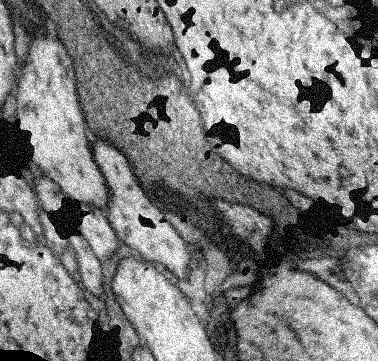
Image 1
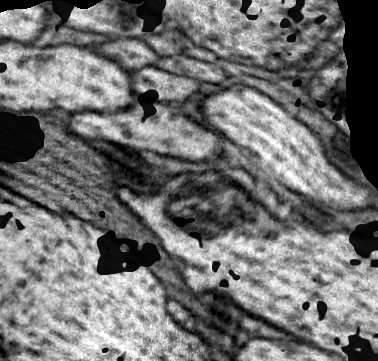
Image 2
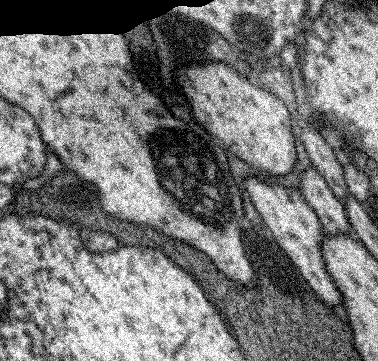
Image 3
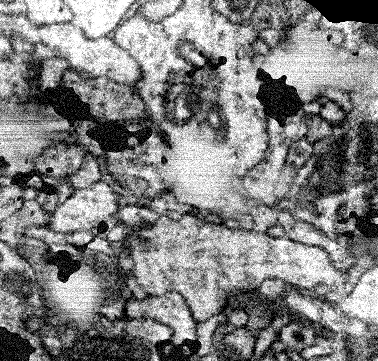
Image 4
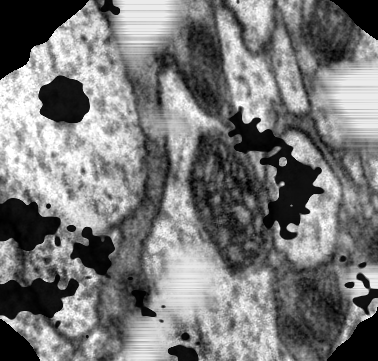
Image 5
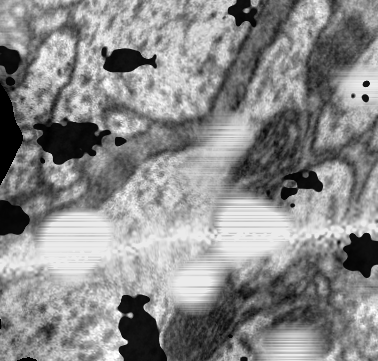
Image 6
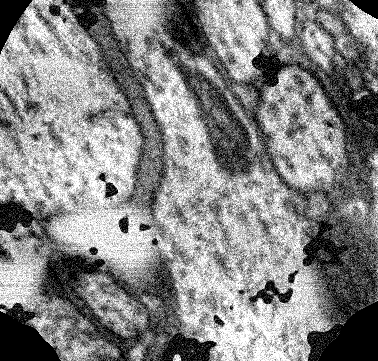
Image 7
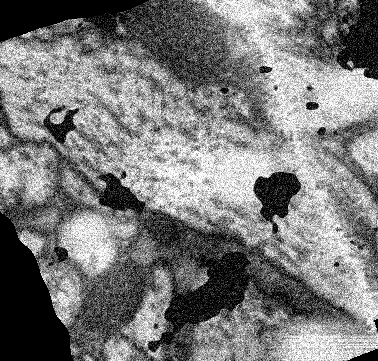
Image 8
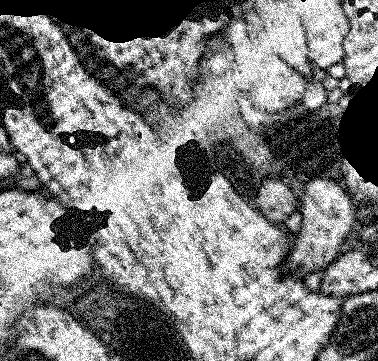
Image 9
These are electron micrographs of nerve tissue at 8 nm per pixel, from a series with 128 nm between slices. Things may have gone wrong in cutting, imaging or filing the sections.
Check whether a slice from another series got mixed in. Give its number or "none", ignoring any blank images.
4

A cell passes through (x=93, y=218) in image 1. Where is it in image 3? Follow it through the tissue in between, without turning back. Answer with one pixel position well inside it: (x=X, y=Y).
(x=331, y=214)

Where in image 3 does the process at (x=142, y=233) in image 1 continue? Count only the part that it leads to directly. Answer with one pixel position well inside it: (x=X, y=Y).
(x=296, y=228)

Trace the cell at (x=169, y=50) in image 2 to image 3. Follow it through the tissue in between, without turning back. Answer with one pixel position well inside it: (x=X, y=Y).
(x=357, y=183)

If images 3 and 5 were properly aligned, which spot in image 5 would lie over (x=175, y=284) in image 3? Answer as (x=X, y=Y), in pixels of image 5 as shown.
(x=135, y=165)

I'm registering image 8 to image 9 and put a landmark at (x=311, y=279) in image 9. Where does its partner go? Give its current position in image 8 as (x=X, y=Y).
(x=68, y=162)

